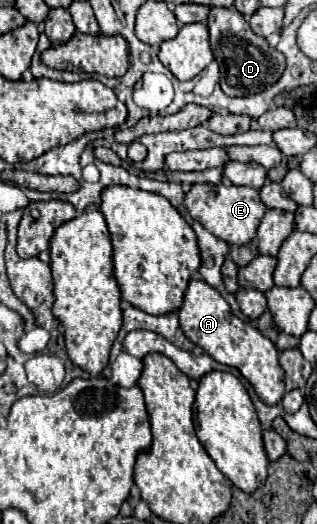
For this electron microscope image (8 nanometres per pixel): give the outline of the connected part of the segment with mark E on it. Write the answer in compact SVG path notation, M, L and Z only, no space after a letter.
M194 184L192 190L186 194L184 206L188 214L200 222L206 230L210 230L214 236L222 238L230 246L244 246L250 240L254 240L258 232L258 224L262 222L262 216L266 214L266 206L260 200L258 190L246 188L246 186L232 186L232 184Z

